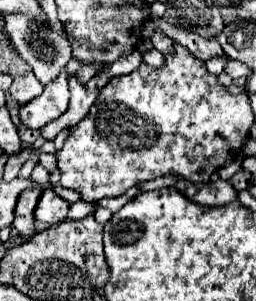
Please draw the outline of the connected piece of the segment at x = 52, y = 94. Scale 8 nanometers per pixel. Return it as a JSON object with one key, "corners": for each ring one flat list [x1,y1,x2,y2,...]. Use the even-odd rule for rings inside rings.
{"corners":[[62,70,62,74,56,80,44,86,44,92,38,98,18,108,20,122,30,130,38,130,44,124,56,120,60,114,64,114,68,108,68,102,70,102,68,74,66,70]]}

